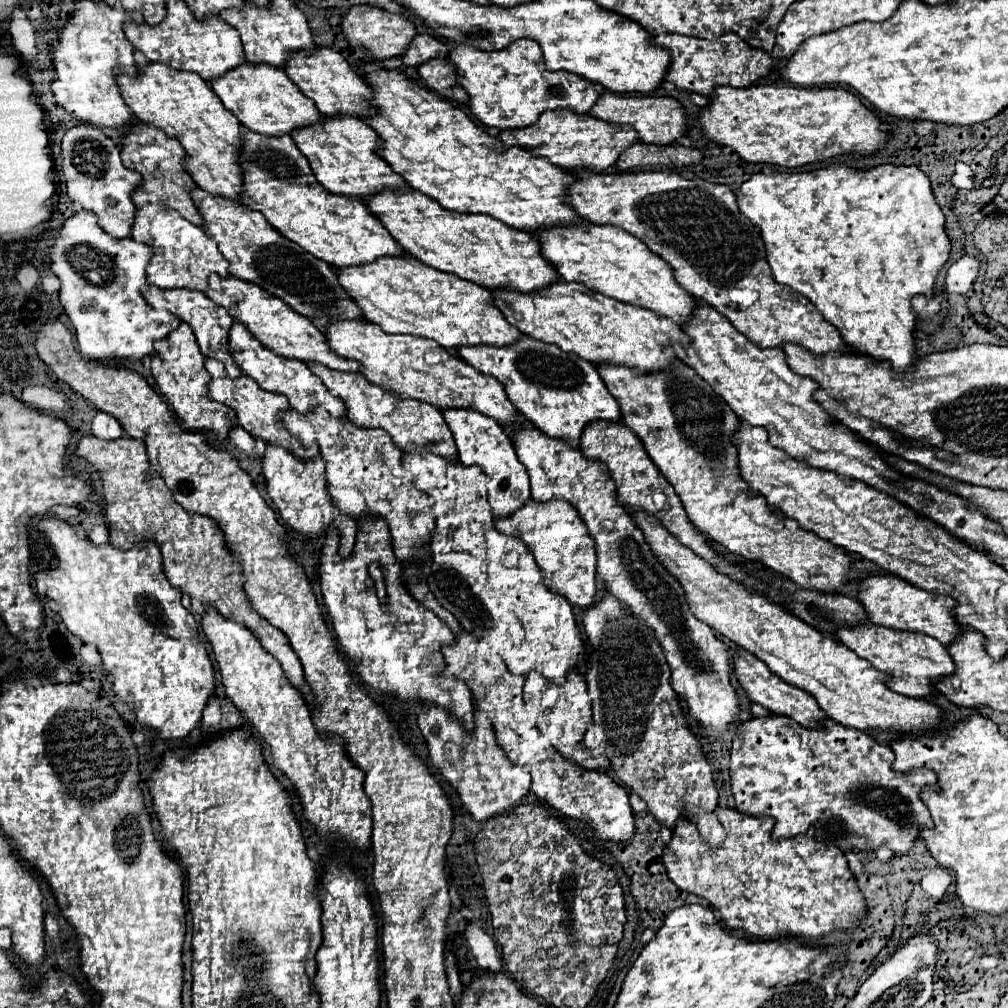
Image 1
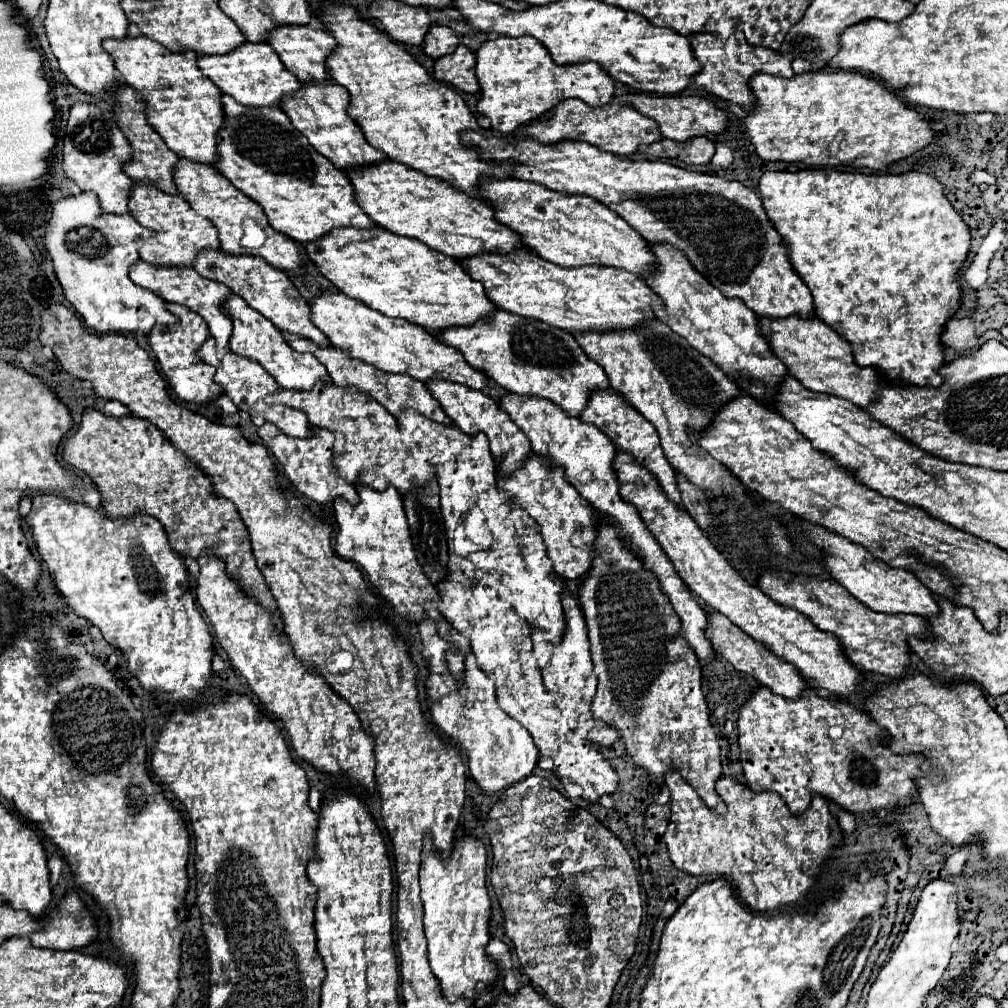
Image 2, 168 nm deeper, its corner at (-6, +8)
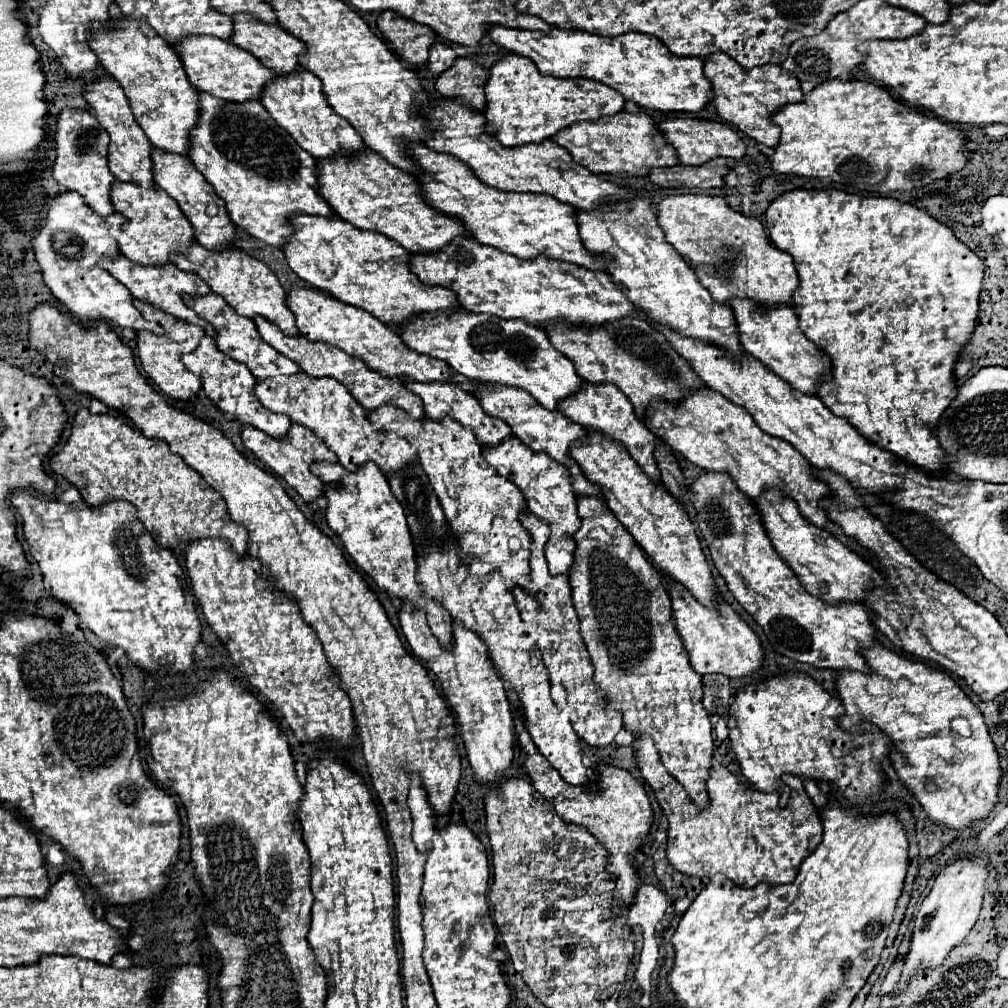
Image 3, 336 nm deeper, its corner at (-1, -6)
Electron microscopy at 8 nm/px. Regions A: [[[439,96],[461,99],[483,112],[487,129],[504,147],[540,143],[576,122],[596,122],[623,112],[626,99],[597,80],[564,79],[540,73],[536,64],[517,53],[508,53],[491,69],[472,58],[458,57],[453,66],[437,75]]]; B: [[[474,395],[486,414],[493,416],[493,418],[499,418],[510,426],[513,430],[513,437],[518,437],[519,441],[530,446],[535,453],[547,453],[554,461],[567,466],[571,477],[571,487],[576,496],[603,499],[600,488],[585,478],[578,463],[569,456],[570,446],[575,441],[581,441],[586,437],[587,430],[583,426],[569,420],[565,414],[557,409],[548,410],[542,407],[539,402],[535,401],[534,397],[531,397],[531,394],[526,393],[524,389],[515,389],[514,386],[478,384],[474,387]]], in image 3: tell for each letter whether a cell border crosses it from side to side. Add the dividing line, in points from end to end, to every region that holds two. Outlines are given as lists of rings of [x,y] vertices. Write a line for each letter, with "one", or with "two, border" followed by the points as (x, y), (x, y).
A: two, border (489, 69), (489, 76), (484, 87), (484, 111)
B: one

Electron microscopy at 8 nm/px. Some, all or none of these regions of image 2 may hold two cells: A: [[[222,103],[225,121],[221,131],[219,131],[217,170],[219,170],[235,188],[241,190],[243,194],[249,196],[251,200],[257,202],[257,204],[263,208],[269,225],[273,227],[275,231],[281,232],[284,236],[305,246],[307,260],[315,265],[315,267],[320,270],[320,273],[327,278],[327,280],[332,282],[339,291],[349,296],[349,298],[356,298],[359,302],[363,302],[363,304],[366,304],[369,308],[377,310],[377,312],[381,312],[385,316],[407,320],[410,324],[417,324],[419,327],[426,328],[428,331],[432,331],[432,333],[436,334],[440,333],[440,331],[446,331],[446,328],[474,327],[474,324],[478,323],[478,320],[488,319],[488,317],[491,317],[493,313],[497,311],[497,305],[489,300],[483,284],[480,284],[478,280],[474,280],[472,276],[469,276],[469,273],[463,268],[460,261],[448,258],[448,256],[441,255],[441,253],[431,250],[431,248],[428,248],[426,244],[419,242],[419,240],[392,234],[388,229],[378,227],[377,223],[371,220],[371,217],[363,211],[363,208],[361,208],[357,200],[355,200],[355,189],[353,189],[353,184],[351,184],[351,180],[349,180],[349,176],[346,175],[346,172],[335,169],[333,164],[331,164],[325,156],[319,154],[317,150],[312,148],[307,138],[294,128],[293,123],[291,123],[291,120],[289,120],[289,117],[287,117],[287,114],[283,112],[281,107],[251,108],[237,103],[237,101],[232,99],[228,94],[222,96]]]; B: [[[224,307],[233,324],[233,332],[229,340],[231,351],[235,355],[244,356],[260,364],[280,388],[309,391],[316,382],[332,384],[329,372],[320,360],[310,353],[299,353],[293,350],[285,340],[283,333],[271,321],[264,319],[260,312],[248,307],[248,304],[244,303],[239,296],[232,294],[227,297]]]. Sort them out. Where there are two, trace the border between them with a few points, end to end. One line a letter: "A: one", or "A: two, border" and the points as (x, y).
A: two, border (377, 227), (366, 230), (336, 227), (305, 246)
B: one

